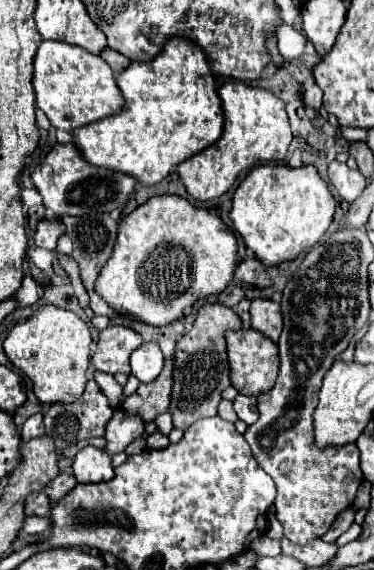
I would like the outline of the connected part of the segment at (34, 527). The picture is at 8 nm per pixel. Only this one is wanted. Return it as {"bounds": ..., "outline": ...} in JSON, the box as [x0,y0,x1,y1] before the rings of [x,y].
{"bounds":[17,517,51,539],"outline":[[[27,517],[25,519],[25,525],[23,525],[23,530],[18,533],[17,538],[23,539],[28,534],[31,535],[43,535],[45,531],[49,531],[51,529],[51,519],[47,517],[47,519],[41,519],[41,517]]]}

